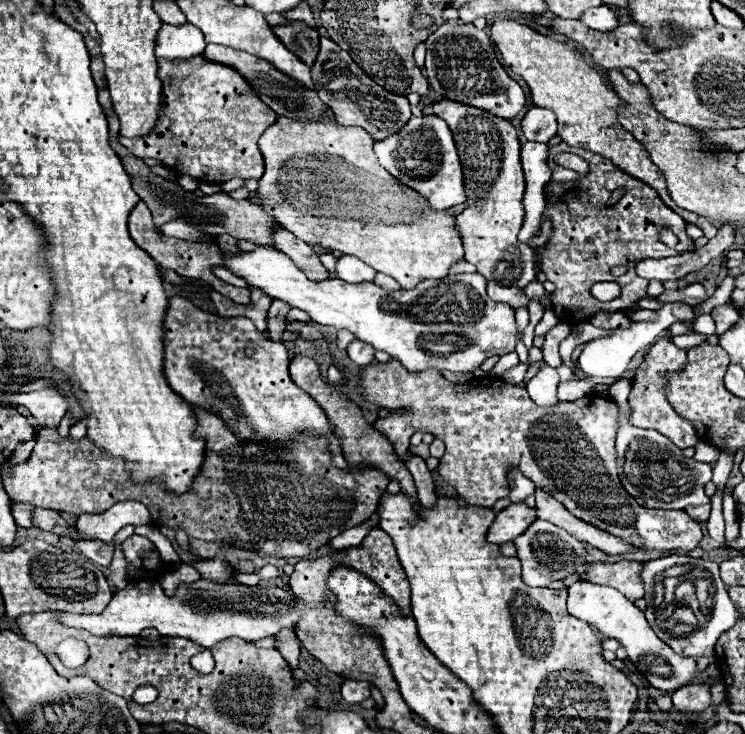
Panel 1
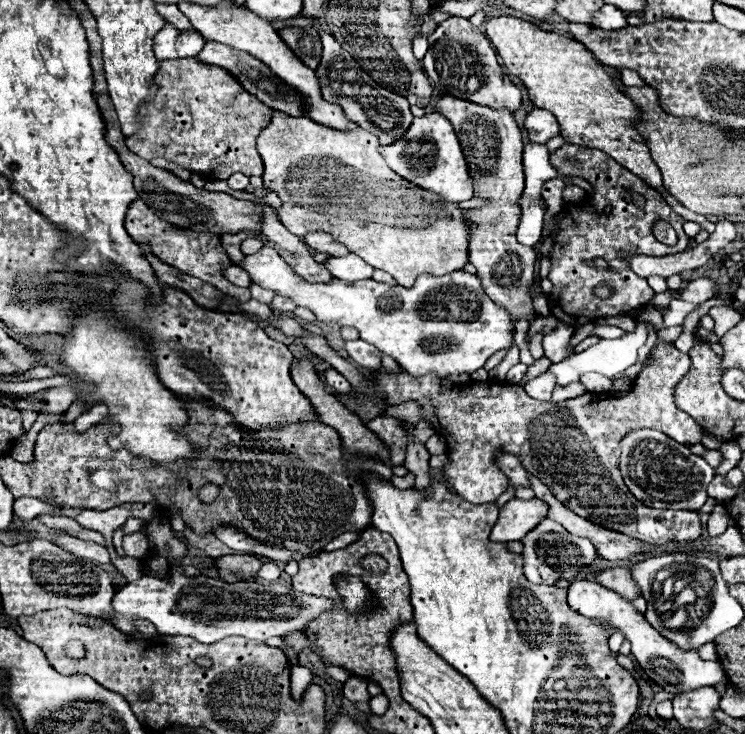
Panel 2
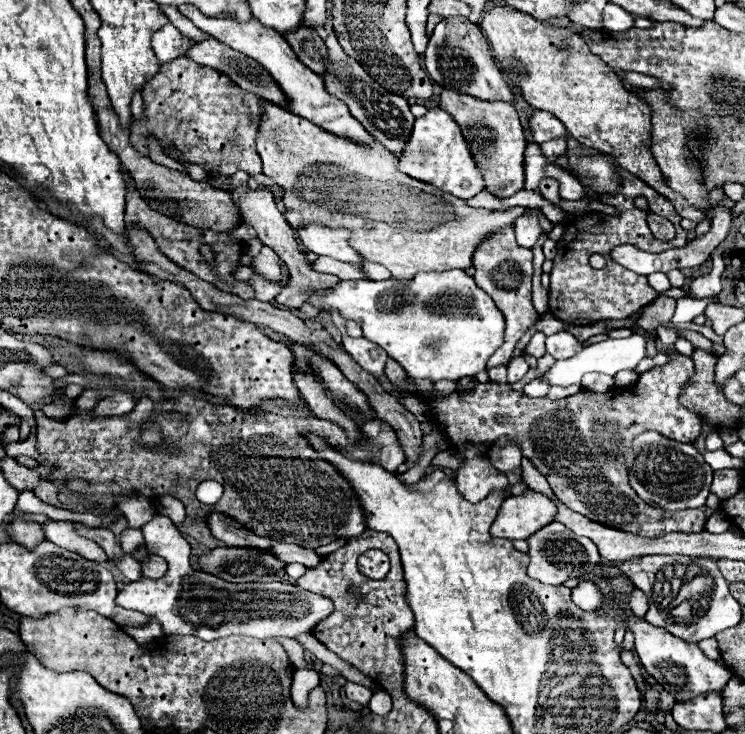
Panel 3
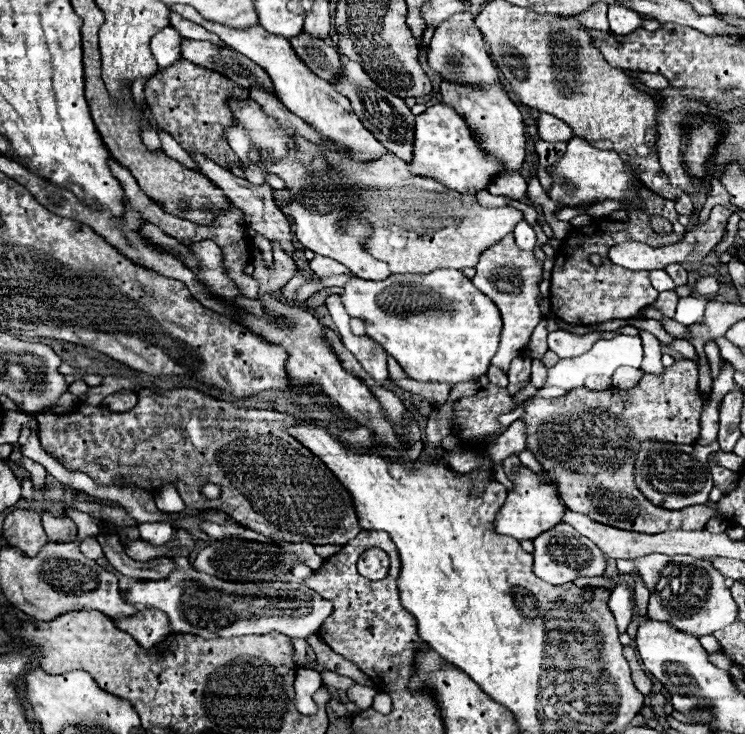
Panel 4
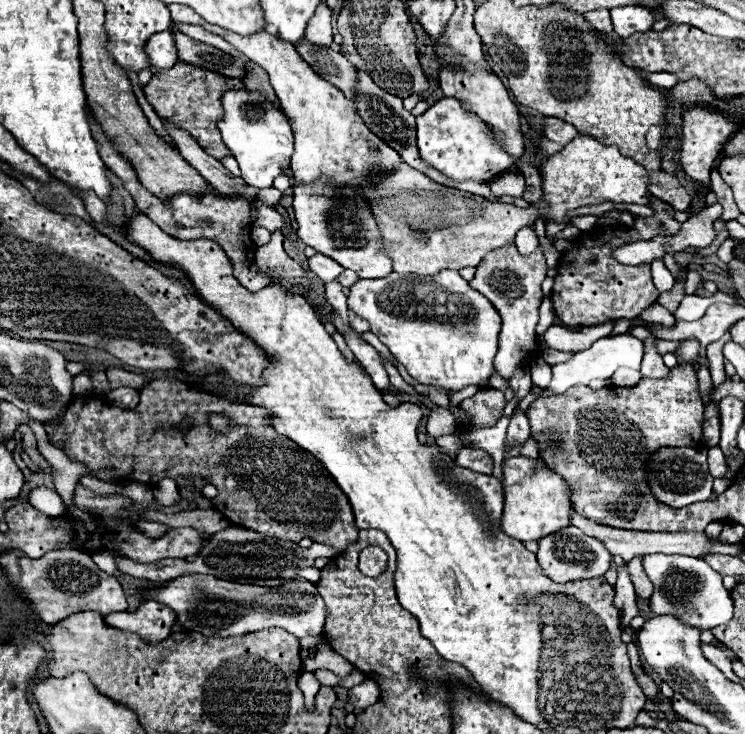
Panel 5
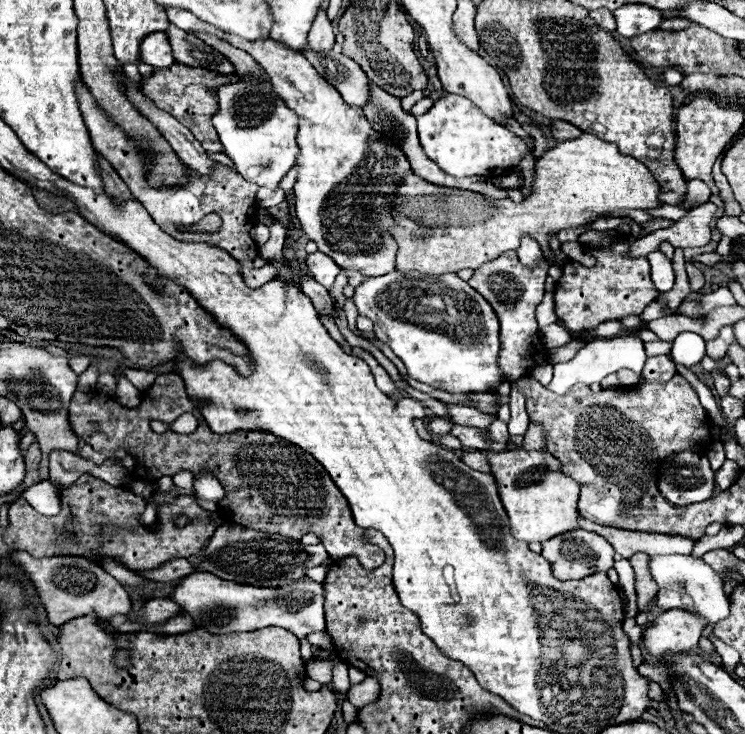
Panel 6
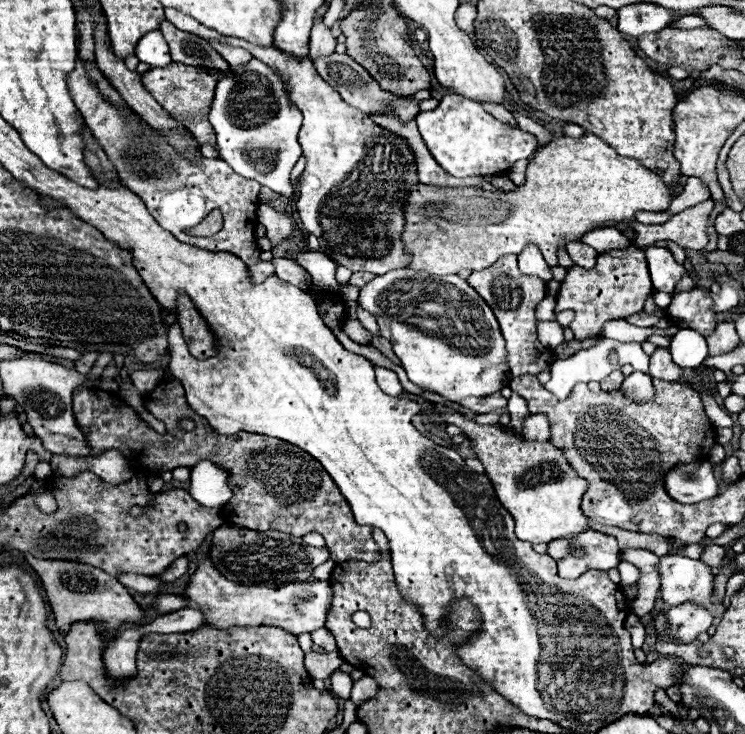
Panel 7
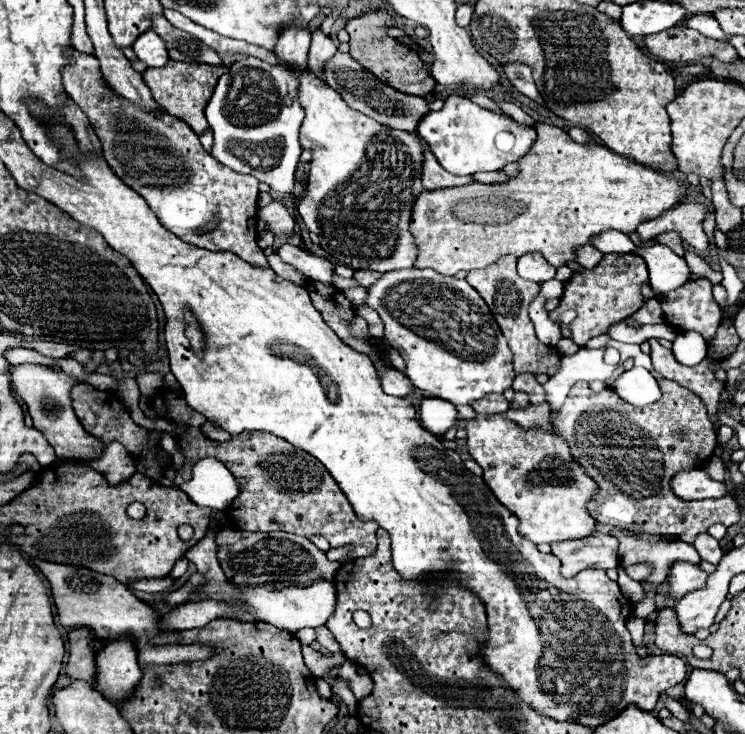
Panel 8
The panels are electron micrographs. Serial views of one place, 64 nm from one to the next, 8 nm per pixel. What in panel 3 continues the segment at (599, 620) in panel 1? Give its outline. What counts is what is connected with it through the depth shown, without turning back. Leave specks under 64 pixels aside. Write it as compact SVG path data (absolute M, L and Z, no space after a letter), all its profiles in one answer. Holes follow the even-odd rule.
M580 582L576 588L572 588L572 600L588 612L594 608L608 608L610 598L612 596L606 596L594 582ZM632 612L626 614L626 628L630 628L636 636L634 648L642 662L642 666L648 670L652 678L656 678L666 692L670 692L678 702L690 700L696 696L702 696L706 692L720 692L728 684L728 668L718 664L716 660L710 660L704 656L704 652L694 642L686 642L678 636L672 636L660 626L652 626L646 620L640 620L632 616Z

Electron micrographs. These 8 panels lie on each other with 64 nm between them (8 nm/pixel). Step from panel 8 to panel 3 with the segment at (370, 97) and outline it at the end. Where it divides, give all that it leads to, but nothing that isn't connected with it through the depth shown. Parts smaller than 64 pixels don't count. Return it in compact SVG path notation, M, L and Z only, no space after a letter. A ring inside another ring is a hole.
M298 28L298 32L290 32L290 36L284 36L288 44L294 48L296 56L318 76L324 76L328 60L328 50L324 40L318 36L316 30L310 28Z

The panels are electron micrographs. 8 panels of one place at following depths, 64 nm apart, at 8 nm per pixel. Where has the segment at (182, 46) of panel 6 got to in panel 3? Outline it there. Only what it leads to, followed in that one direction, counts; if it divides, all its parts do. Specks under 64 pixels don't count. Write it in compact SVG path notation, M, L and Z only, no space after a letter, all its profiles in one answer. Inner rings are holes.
M214 38L202 40L202 44L196 42L186 52L186 56L200 66L224 72L240 88L262 96L272 104L288 108L286 98L282 96L278 84L274 84L274 78L258 62L250 60L248 56L242 56L240 52L234 52L232 48L226 48L226 44L218 44L218 40Z

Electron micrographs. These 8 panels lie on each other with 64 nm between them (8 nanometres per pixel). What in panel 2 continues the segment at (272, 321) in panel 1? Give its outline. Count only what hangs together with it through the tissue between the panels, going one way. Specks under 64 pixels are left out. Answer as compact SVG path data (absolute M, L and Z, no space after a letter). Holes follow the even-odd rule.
M276 296L272 300L270 308L274 308L274 312L292 312L296 308L296 304L290 298L286 298L286 296Z

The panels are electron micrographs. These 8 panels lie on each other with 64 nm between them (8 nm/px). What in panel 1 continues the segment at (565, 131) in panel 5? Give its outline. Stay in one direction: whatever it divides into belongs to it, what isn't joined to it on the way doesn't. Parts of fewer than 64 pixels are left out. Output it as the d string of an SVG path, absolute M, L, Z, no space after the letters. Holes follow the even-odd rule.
M530 108L522 120L522 132L530 142L548 142L556 136L556 116L546 108Z

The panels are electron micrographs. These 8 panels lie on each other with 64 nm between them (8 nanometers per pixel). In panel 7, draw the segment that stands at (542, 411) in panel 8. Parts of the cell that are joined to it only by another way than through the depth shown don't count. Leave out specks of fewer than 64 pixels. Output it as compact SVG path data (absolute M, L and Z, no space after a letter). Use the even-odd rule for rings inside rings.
M528 414L522 420L522 436L526 436L526 440L548 440L550 426L546 414Z

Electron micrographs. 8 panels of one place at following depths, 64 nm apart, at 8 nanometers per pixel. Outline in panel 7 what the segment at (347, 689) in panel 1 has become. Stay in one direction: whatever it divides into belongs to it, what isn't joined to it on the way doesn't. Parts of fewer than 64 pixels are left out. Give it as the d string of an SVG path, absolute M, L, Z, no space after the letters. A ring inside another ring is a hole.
M364 676L360 680L354 682L354 688L352 688L352 702L354 704L362 704L364 700L370 700L378 690L378 684L374 678L370 676Z

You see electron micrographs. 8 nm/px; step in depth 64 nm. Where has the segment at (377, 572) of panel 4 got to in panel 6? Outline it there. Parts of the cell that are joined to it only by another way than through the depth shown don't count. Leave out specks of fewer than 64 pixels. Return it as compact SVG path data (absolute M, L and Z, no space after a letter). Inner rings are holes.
M178 374L158 376L152 388L144 392L138 408L120 406L114 398L98 392L74 392L70 424L76 436L80 436L80 450L76 454L86 460L100 464L106 458L116 458L140 480L158 480L162 476L174 476L180 470L198 474L202 468L210 468L226 488L226 498L218 504L218 512L224 518L228 516L230 522L296 540L314 532L320 536L332 560L356 556L366 568L378 568L384 560L384 552L364 538L364 528L354 524L346 498L318 460L296 444L278 442L280 438L268 432L238 430L234 434L214 434L198 412L198 404L188 398ZM186 412L198 418L198 428L192 434L172 430L156 434L148 426L150 420L172 424Z

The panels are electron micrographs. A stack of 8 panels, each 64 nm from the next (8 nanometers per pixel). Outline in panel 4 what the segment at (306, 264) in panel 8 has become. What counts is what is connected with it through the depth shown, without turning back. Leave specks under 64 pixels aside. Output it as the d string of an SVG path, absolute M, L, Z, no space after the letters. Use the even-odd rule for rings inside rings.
M314 256L310 260L310 268L314 274L318 274L320 278L330 278L330 276L336 276L336 274L350 274L350 270L326 256Z

